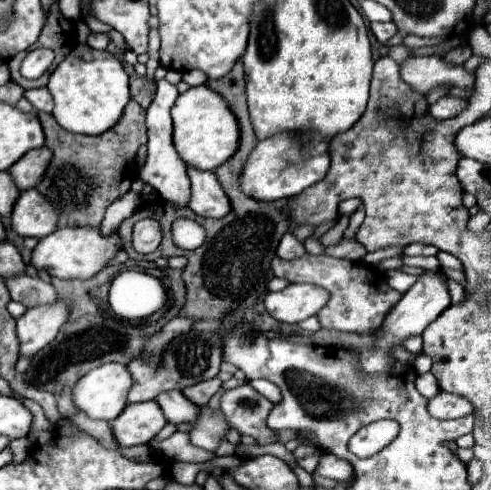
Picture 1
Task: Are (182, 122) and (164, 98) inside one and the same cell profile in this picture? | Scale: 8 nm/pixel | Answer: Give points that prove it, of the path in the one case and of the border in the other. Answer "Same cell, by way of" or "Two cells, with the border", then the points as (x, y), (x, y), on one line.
Two cells, with the border (180, 95), (170, 110), (173, 124), (172, 140), (181, 161), (188, 168)

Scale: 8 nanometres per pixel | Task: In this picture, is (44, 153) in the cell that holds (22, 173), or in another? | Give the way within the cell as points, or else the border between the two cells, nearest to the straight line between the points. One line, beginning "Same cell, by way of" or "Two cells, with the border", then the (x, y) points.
Same cell, by way of (32, 159)

